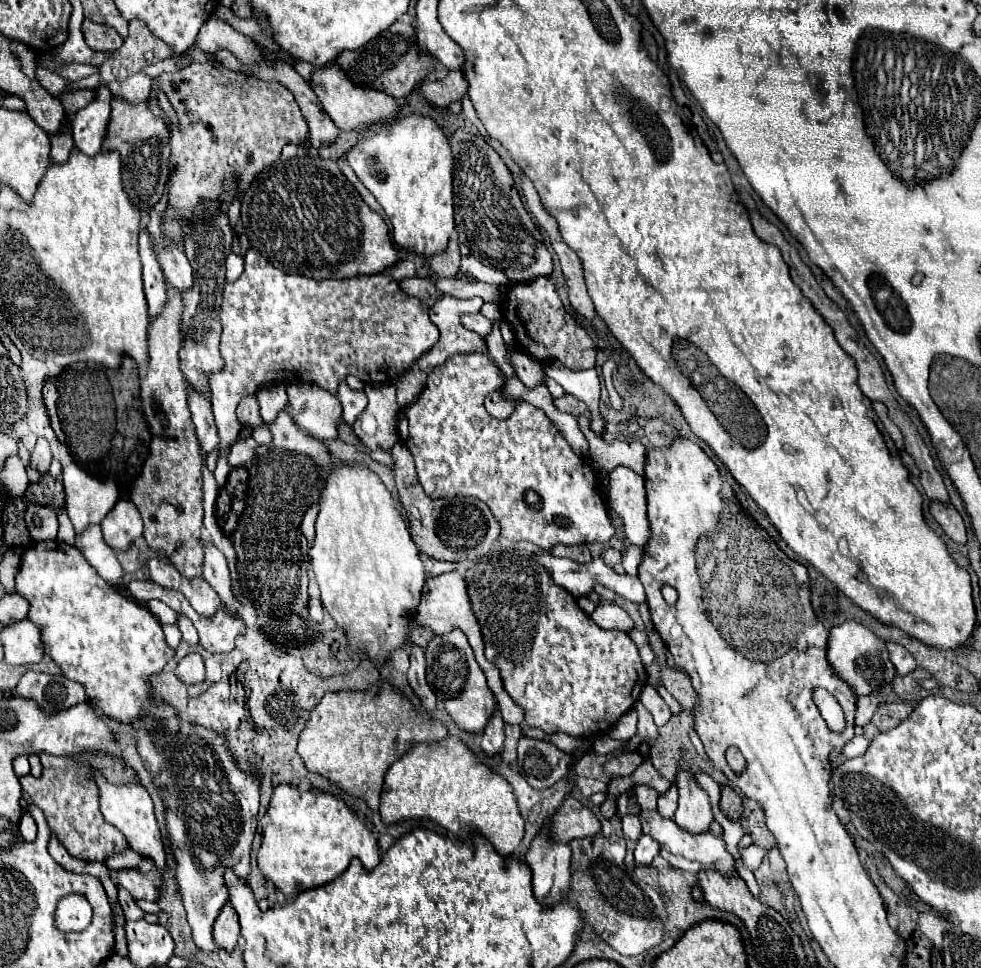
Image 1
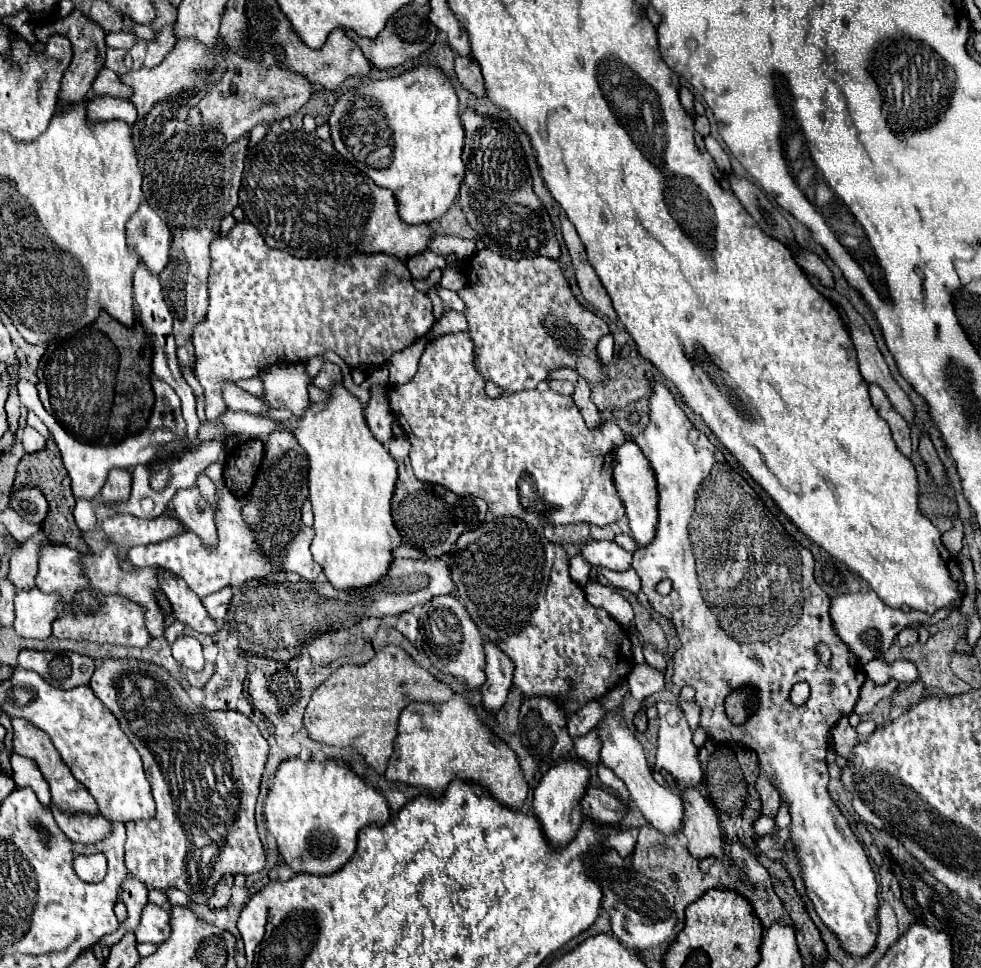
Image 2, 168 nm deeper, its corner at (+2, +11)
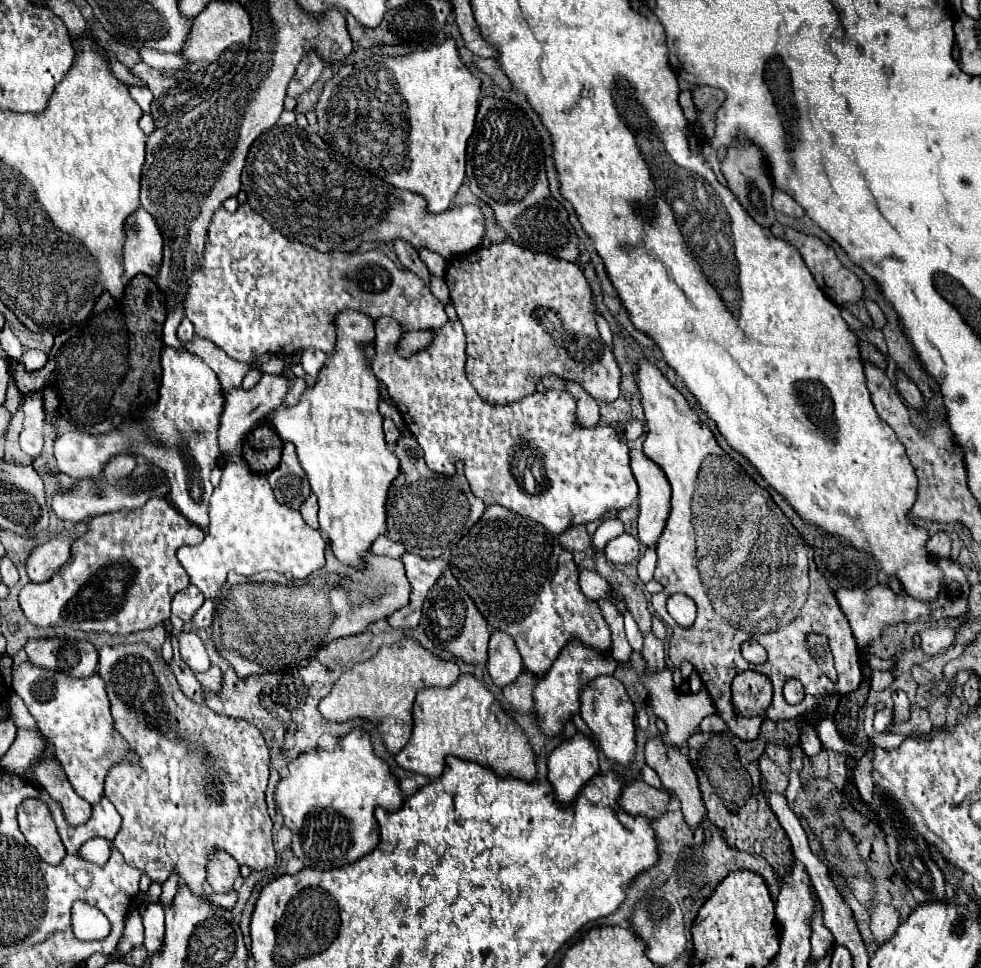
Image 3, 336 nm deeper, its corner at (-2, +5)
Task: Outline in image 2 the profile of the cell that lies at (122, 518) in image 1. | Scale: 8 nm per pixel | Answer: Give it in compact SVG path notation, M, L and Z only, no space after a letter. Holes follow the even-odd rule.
M112 468L108 472L106 484L102 486L102 498L104 502L110 506L118 500L128 500L130 496L130 488L132 488L132 478L128 470L120 470L120 468Z

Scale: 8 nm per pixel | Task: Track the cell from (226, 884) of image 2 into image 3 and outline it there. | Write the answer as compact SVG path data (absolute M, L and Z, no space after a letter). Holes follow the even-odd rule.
M218 852L208 864L208 884L212 886L214 892L220 894L232 892L232 884L238 876L240 876L240 866L226 852Z

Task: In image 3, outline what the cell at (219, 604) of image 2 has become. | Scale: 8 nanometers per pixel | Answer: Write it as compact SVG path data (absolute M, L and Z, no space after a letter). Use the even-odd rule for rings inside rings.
M206 600L206 602L202 604L202 608L194 614L192 624L198 626L198 628L204 628L206 632L210 632L210 630L212 630L212 620L214 620L214 610L216 610L216 602Z

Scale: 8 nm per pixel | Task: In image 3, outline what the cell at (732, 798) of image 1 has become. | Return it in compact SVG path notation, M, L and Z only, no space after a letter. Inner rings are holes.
M764 720L762 724L762 736L744 742L734 734L708 734L708 732L698 732L688 740L688 760L692 762L700 790L704 796L704 804L708 810L708 820L716 826L728 848L742 850L752 856L764 858L772 870L774 876L782 882L794 864L792 856L792 846L778 824L778 818L768 806L768 800L762 792L762 780L760 780L760 770L758 770L758 760L768 744L768 736L774 734L778 736L776 744L784 744L784 732L788 732L788 744L798 744L800 742L800 730L804 722L800 720L790 720L790 722L772 722Z

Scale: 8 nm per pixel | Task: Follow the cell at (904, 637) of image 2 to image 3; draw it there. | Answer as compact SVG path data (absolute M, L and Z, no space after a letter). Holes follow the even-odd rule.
M928 628L920 632L920 646L926 654L940 654L944 648L954 644L956 632L952 628Z

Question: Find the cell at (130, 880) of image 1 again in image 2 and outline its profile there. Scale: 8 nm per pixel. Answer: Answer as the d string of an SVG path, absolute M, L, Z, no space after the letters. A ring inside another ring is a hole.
M104 658L90 680L94 694L118 718L122 732L142 754L146 778L156 800L156 814L150 820L126 822L126 868L134 878L152 888L178 888L192 896L196 904L206 904L214 886L224 874L254 874L266 866L266 852L258 838L254 806L268 742L256 724L240 712L210 712L196 706L180 682L162 666L136 658Z

